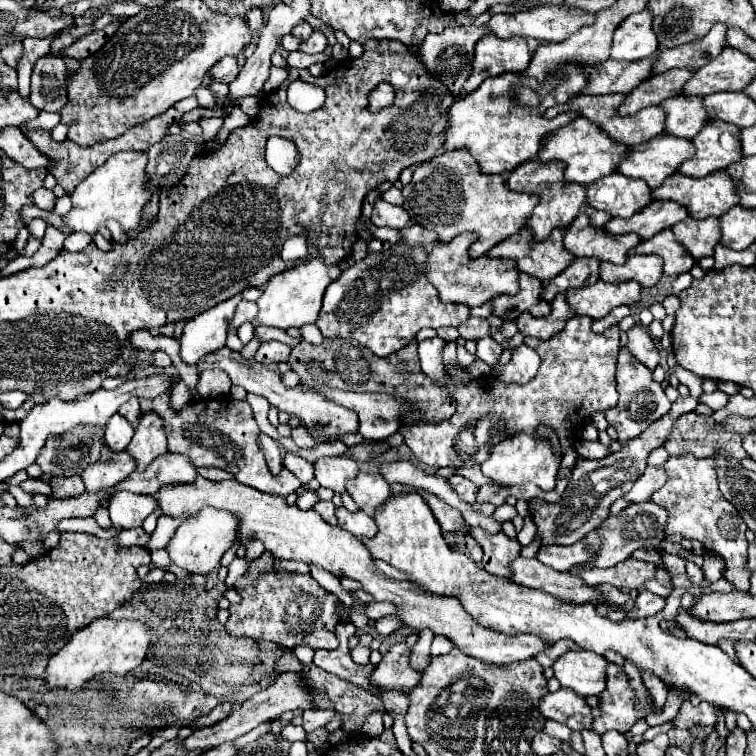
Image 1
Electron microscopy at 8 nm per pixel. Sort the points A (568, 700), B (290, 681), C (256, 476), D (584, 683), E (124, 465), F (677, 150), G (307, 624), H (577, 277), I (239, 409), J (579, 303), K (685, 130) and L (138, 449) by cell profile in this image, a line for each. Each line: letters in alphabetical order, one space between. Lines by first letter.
A
B
C I
D
E
F
G
H
J
K
L

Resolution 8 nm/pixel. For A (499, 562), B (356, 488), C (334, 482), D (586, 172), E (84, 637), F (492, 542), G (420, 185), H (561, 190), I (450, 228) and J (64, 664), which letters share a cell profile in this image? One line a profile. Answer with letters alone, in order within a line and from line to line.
A F
B
C
D
E J
G I
H

